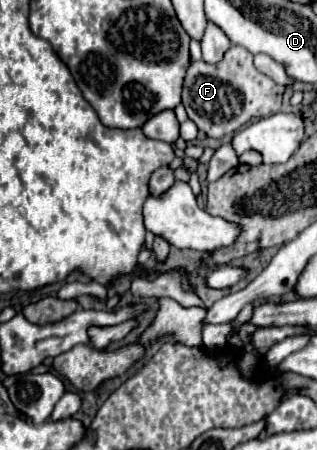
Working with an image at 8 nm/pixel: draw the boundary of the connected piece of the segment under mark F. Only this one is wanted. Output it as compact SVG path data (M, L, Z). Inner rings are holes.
M232 45L216 65L208 65L206 61L190 63L182 85L182 105L202 133L220 139L238 131L252 117L262 119L280 113L284 89L284 85L278 85L254 67L252 55L244 47Z

